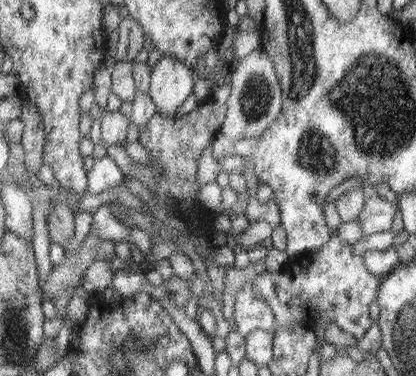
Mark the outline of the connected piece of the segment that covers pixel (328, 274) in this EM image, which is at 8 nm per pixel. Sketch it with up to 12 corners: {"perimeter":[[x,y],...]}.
{"perimeter":[[331,230],[250,281],[281,329],[360,340],[383,277]]}

